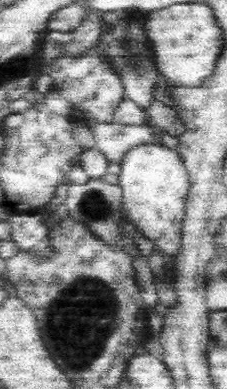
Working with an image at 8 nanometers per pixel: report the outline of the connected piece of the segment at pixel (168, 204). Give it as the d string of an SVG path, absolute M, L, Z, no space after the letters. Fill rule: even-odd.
M149 140L131 146L119 165L118 185L123 192L128 220L163 251L175 254L179 248L179 226L189 186L188 174L181 157L163 143L155 144Z

